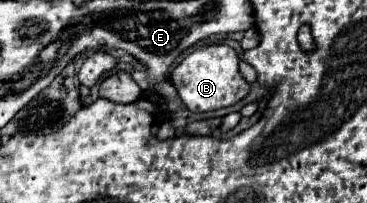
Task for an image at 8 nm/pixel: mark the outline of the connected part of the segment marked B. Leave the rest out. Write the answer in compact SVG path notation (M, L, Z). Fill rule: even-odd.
M210 45L186 55L184 61L170 71L168 81L176 87L184 105L194 113L232 107L250 93L250 83L242 77L238 63L240 55L230 45Z

